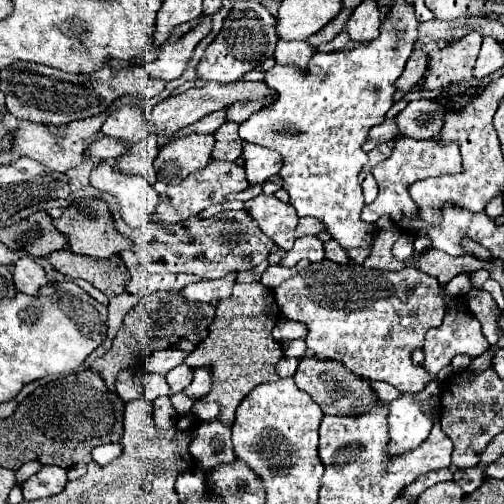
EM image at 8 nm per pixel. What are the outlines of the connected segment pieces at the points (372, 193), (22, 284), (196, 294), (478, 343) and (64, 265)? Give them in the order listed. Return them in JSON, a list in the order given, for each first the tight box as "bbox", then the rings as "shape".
[{"bbox":[359,170,377,204],"shape":[[[363,170],[359,174],[359,182],[363,186],[363,198],[365,198],[365,204],[371,204],[375,198],[377,198],[377,182],[373,178],[373,174],[369,170]]]},{"bbox":[11,256,49,296],"shape":[[[33,256],[19,258],[19,262],[11,268],[11,272],[13,272],[15,288],[23,294],[29,294],[29,296],[39,296],[41,286],[49,284],[45,270],[35,262]]]},{"bbox":[181,274,237,302],"shape":[[[227,274],[219,280],[201,280],[195,284],[189,284],[181,290],[181,294],[191,302],[217,302],[221,298],[231,296],[231,288],[237,280],[237,274]]]},{"bbox":[422,308,489,378],"shape":[[[449,308],[443,324],[439,328],[429,330],[429,334],[425,334],[425,343],[422,348],[425,356],[423,367],[427,368],[427,372],[431,372],[431,376],[435,378],[441,368],[451,363],[455,354],[461,352],[474,359],[487,351],[489,347],[487,338],[481,332],[479,320],[473,314],[469,314],[467,308]]]},{"bbox":[49,248,129,296],"shape":[[[63,248],[49,254],[49,262],[57,272],[71,278],[83,278],[107,296],[121,294],[125,284],[129,282],[129,270],[125,268],[119,256],[99,260],[91,256],[73,254],[71,250]]]}]

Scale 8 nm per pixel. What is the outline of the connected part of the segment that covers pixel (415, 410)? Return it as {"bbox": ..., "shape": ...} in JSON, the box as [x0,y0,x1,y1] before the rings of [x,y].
{"bbox":[389,380,439,456],"shape":[[[431,380],[419,394],[401,394],[389,404],[389,454],[399,456],[415,450],[429,436],[433,422],[421,412],[421,402],[437,396],[439,382]]]}

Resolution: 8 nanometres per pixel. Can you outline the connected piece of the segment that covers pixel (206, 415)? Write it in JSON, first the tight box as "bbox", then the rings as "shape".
{"bbox":[191,400,220,420],"shape":[[[197,400],[191,409],[191,413],[199,420],[209,420],[217,417],[220,407],[215,402]]]}

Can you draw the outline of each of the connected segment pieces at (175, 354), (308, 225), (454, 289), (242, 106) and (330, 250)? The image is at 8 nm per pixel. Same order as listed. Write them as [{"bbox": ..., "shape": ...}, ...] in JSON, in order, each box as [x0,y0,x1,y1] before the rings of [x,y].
[{"bbox":[145,348,187,376],"shape":[[[169,348],[165,350],[165,352],[154,352],[151,354],[151,358],[149,358],[149,364],[145,366],[146,371],[157,373],[162,376],[165,374],[166,376],[175,366],[183,364],[185,356],[187,356],[185,352],[181,352],[181,350],[175,348]]]},{"bbox":[295,218,325,238],"shape":[[[299,218],[299,224],[297,224],[297,230],[295,230],[295,238],[301,238],[301,236],[317,236],[319,232],[323,232],[325,226],[321,220],[317,218]]]},{"bbox":[447,274,471,296],"shape":[[[459,274],[459,276],[455,276],[449,284],[447,284],[447,294],[451,294],[451,296],[455,296],[455,294],[461,294],[461,296],[465,296],[469,290],[471,290],[471,280],[469,280],[469,274]]]},{"bbox":[227,94,277,122],"shape":[[[277,94],[273,98],[265,98],[265,100],[255,100],[255,102],[235,102],[233,106],[227,108],[227,120],[233,120],[233,122],[245,122],[253,112],[269,106],[273,100],[277,98]]]},{"bbox":[325,240,349,264],"shape":[[[329,240],[325,242],[325,256],[331,260],[331,262],[337,262],[337,264],[349,264],[349,254],[343,246],[339,246],[339,242],[335,240]]]}]

